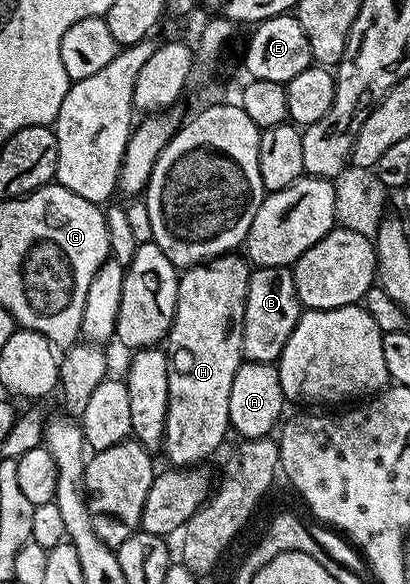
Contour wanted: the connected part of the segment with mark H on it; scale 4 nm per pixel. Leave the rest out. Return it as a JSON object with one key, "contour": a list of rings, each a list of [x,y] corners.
{"contour":[[[241,253],[221,254],[196,266],[185,267],[178,279],[176,312],[168,335],[168,416],[166,435],[162,437],[162,450],[171,467],[185,468],[205,463],[209,454],[222,446],[230,430],[228,396],[232,393],[232,380],[242,365],[242,325],[248,296],[252,266]]]}

